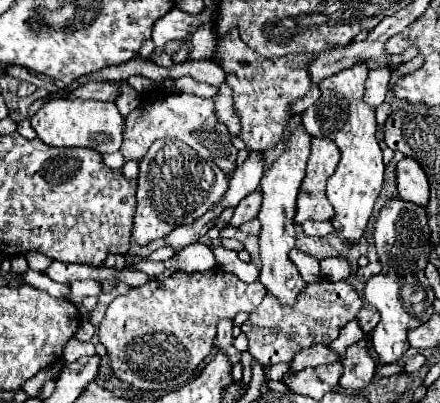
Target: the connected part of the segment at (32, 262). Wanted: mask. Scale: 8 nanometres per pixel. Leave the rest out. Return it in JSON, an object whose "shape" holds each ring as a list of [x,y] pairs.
{"shape":[[[26,252],[24,256],[26,256],[28,266],[30,266],[32,270],[38,270],[38,272],[44,272],[44,270],[52,264],[52,260],[50,260],[48,256],[40,254],[40,252]]]}

